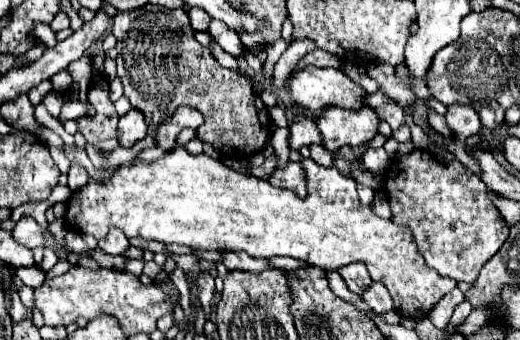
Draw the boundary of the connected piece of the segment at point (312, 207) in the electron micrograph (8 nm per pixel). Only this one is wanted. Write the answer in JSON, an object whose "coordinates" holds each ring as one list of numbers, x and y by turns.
{"coordinates":[[176,146,174,152,154,160,150,164,140,162,134,166,122,166,108,184,94,182,78,192,74,192,74,230,82,234,92,234,96,240,104,238,110,228,120,228,128,238,142,236,146,240,158,240,164,244,182,244,198,250,234,250,248,252,254,258,272,258,272,256,290,256,306,264,320,266,324,270,338,270,352,262,366,264,374,282,382,282,392,300,394,308,402,318,420,320,424,318,440,298,450,294,456,288,456,282,450,278,438,276,438,272,428,270,422,254,414,244,410,228,394,224,392,220,378,218,372,212,372,206,362,206,356,192,356,182,342,174,335,167,326,168,316,164,311,158,301,158,302,168,306,168,308,196,300,198,298,194,282,188,274,188,268,182,260,182,250,174,234,172,224,166,220,160,214,160,206,154,192,156,184,146]]}

